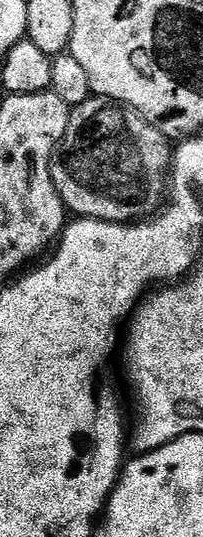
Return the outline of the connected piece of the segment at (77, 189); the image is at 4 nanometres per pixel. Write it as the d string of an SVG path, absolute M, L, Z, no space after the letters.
M91 96L90 100L71 108L68 131L64 131L62 140L50 154L50 174L60 199L71 214L97 221L133 223L157 213L163 204L168 193L171 155L168 138L140 114L124 105L108 103L104 97Z

